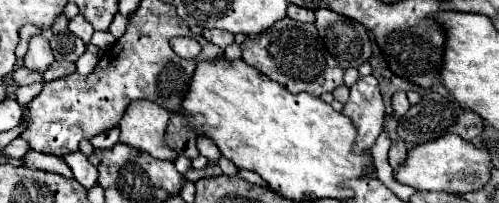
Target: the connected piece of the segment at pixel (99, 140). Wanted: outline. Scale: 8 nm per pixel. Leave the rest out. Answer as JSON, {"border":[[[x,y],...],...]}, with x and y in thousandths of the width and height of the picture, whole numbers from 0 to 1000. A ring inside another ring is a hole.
{"border":[[[224,626],[224,635],[208,645],[208,655],[188,665],[188,675],[180,685],[180,704],[184,704],[184,724],[216,734],[216,724],[224,724],[224,714],[232,714],[232,704],[236,704],[236,665],[240,665],[240,635],[236,635],[236,626]]]}

